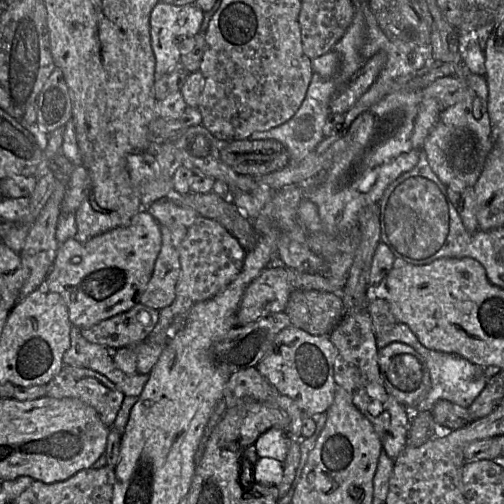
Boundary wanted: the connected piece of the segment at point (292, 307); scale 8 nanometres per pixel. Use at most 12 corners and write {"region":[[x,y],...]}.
{"region":[[296,290],[292,326],[328,336],[344,315],[341,293]]}

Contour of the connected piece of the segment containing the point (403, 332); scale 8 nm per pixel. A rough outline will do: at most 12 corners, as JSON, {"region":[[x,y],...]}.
{"region":[[405,323],[381,337],[413,347],[431,380],[421,410],[438,400],[468,408],[487,384],[486,369],[452,353],[425,347]]}

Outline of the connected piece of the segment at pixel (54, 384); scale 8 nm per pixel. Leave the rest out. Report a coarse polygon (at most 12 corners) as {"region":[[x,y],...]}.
{"region":[[67,365],[46,396],[77,398],[113,426],[126,396],[101,373]]}

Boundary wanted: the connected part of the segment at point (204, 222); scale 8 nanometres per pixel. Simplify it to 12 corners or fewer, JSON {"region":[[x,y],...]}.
{"region":[[198,216],[179,252],[173,307],[186,316],[241,273],[246,251]]}

